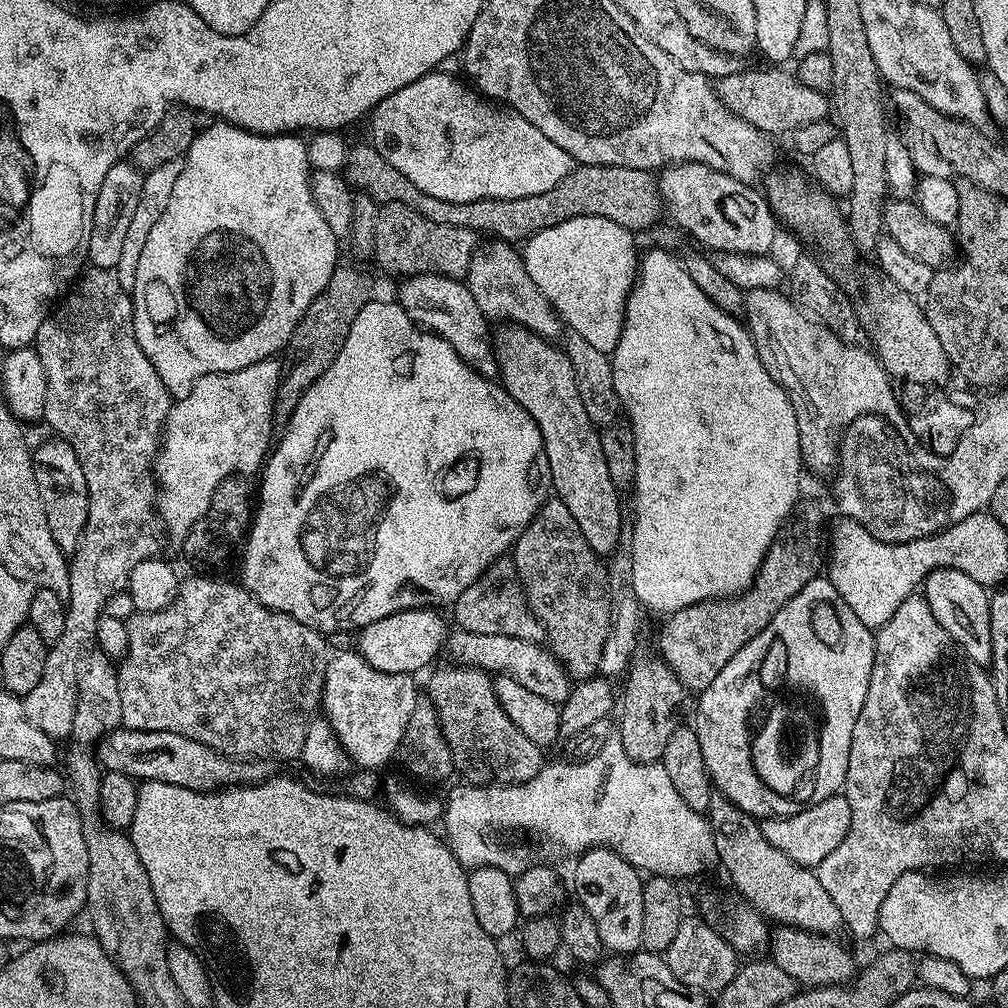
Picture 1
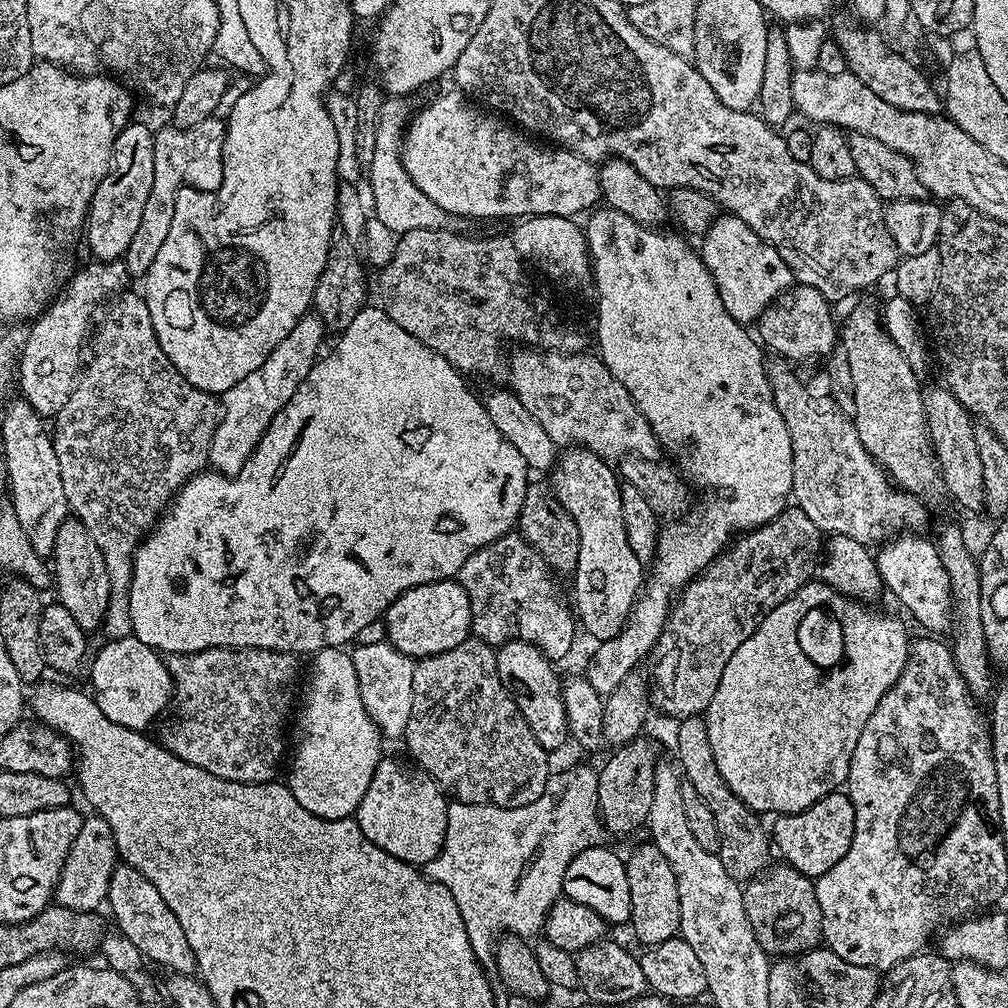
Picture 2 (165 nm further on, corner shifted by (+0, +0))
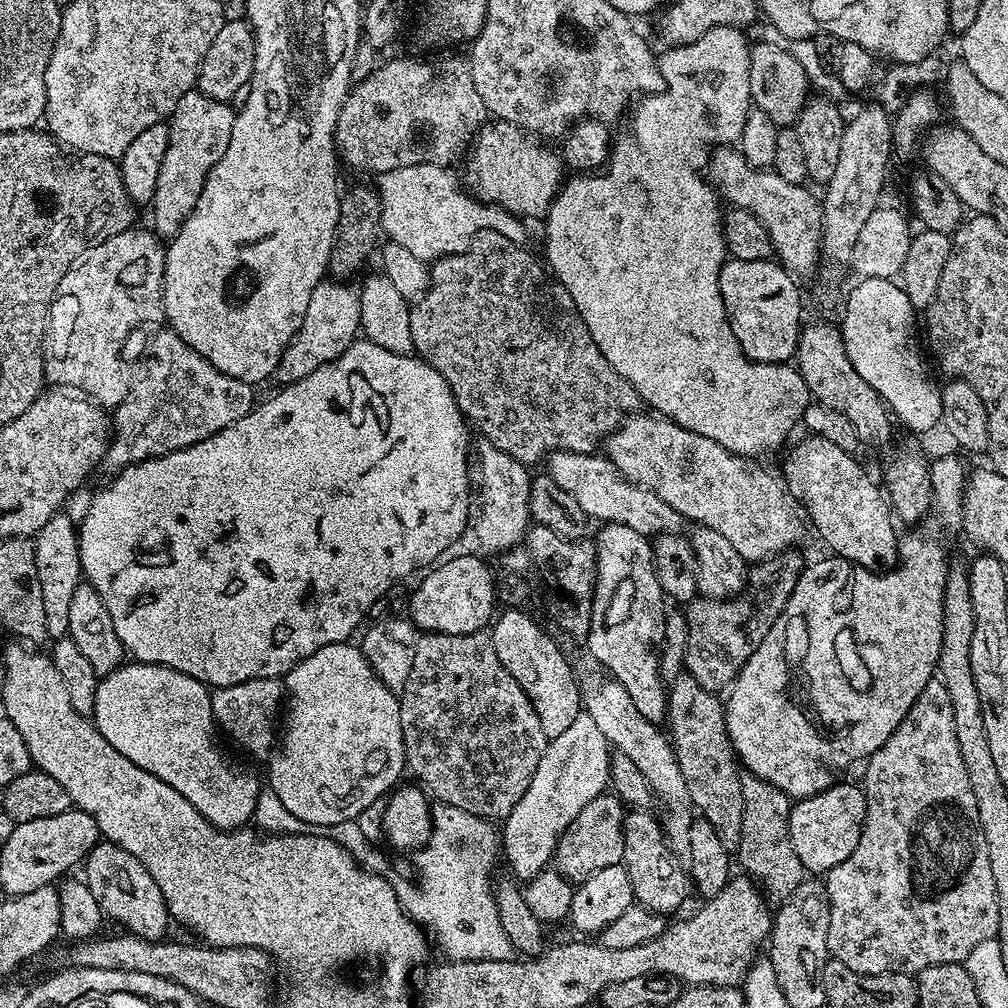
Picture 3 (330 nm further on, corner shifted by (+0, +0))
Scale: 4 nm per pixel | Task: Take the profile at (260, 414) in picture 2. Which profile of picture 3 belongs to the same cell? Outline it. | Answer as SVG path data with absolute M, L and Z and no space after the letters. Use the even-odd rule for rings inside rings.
M325 278L320 281L320 285L314 290L314 294L310 294L310 306L306 306L306 318L302 318L302 326L298 326L294 338L286 346L286 350L276 367L274 380L277 380L277 385L293 384L302 378L306 378L306 374L310 374L310 370L318 370L318 366L338 358L338 354L346 351L353 340L357 339L358 333L361 331L359 316L360 289L356 286L351 288L350 285L351 283L341 282L335 278Z

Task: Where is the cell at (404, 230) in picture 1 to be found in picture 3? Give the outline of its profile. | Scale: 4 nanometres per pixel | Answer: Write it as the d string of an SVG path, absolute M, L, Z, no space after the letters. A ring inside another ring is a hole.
M482 230L468 244L465 252L456 252L453 256L441 256L440 259L431 261L428 290L411 305L409 328L415 355L434 366L434 370L438 370L442 378L446 378L465 421L475 431L477 428L489 440L487 443L491 447L510 454L519 464L533 466L532 464L538 463L539 460L541 463L549 452L595 453L601 447L602 441L615 428L620 427L626 414L635 413L639 409L636 407L641 407L642 401L640 395L630 386L630 382L621 378L614 366L606 362L602 350L598 350L598 342L590 338L590 330L586 330L586 322L578 314L574 298L570 298L570 294L559 282L550 279L545 265L539 259L536 261L526 249L524 244L516 244L510 238L506 238L506 234Z

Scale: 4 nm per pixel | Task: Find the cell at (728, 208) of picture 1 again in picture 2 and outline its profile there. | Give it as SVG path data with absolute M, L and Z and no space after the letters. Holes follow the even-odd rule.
M731 214L717 215L715 222L708 229L699 245L698 251L706 270L714 278L720 291L722 306L734 318L745 326L759 321L764 311L779 301L780 297L793 287L794 277L791 270L782 262L778 250L770 246L761 236L754 234L742 218Z

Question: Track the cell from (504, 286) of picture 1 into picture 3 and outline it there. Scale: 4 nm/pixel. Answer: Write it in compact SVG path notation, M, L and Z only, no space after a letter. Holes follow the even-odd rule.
M659 414L640 415L629 415L620 427L615 428L603 441L603 451L620 475L631 484L637 484L653 492L661 502L670 505L681 518L693 520L693 525L704 525L710 530L718 531L738 550L738 554L745 562L767 560L777 552L796 546L800 540L800 524L788 509L789 501L781 485L778 480L776 485L776 480L770 473L752 473L752 468L748 465L751 463L747 459L718 446L718 442L712 441L711 438L702 438L702 434L694 434L694 430L678 426L673 420L665 420Z

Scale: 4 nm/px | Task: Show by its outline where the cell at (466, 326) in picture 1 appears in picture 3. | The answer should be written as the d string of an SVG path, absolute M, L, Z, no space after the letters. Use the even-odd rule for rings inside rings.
M549 452L546 457L546 475L554 478L566 494L570 494L582 506L584 513L593 521L611 522L630 526L638 534L652 538L661 532L679 533L682 518L668 504L664 504L650 490L637 484L631 484L620 475L611 461L600 454L585 452Z

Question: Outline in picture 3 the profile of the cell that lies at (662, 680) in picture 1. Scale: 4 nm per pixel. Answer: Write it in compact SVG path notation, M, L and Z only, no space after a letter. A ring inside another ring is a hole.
M605 794L594 798L594 802L586 802L586 806L578 810L574 822L570 822L570 826L566 826L566 830L560 835L554 853L555 867L565 877L583 878L606 866L621 863L624 858L625 815L626 805L615 794Z

